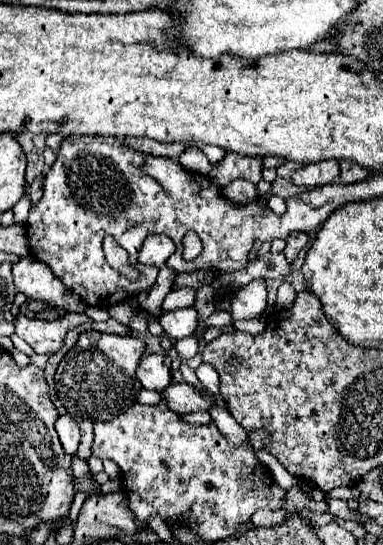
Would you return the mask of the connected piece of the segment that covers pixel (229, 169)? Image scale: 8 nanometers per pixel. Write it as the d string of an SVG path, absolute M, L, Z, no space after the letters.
M226 153L224 159L212 167L212 181L216 181L218 185L228 185L234 179L258 183L262 179L262 157L242 157L236 153Z

